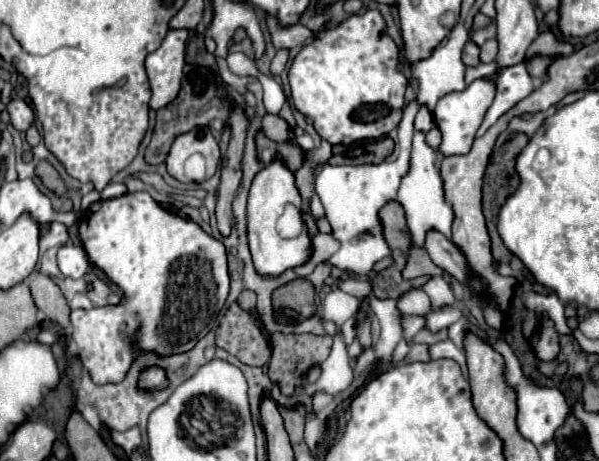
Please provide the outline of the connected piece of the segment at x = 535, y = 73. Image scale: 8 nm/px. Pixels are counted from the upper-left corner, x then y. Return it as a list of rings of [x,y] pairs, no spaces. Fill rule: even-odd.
[[[534,56],[534,58],[528,58],[524,64],[532,78],[542,78],[542,76],[546,76],[546,72],[554,64],[554,60],[556,60],[556,56]]]

